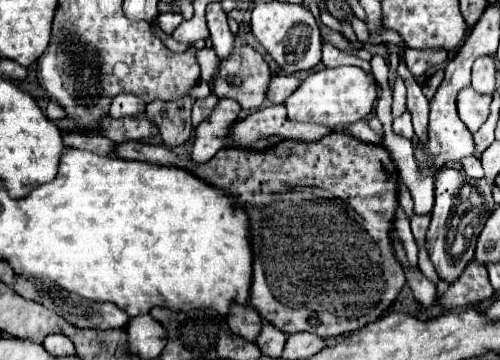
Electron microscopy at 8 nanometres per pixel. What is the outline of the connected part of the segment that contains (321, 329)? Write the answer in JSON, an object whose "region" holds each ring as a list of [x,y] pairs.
{"region":[[[333,131],[315,143],[289,139],[279,141],[265,151],[225,147],[203,165],[181,161],[163,145],[147,145],[139,141],[119,143],[113,153],[121,159],[185,167],[207,183],[237,197],[237,205],[243,205],[251,215],[251,245],[255,253],[251,305],[265,321],[283,333],[293,335],[307,331],[321,339],[353,333],[367,323],[377,321],[405,283],[403,267],[397,263],[389,241],[397,207],[399,175],[387,149],[381,145],[369,145],[347,133]]]}

